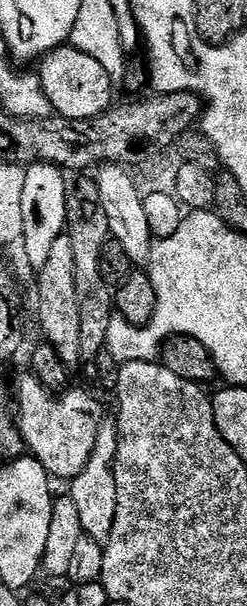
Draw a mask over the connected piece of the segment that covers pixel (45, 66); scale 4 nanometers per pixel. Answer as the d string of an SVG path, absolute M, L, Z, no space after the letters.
M73 46L55 48L41 57L42 69L36 72L36 77L42 84L42 90L51 103L53 111L63 116L65 120L87 120L93 116L101 116L111 107L110 84L112 78L96 62L96 58L88 58Z

